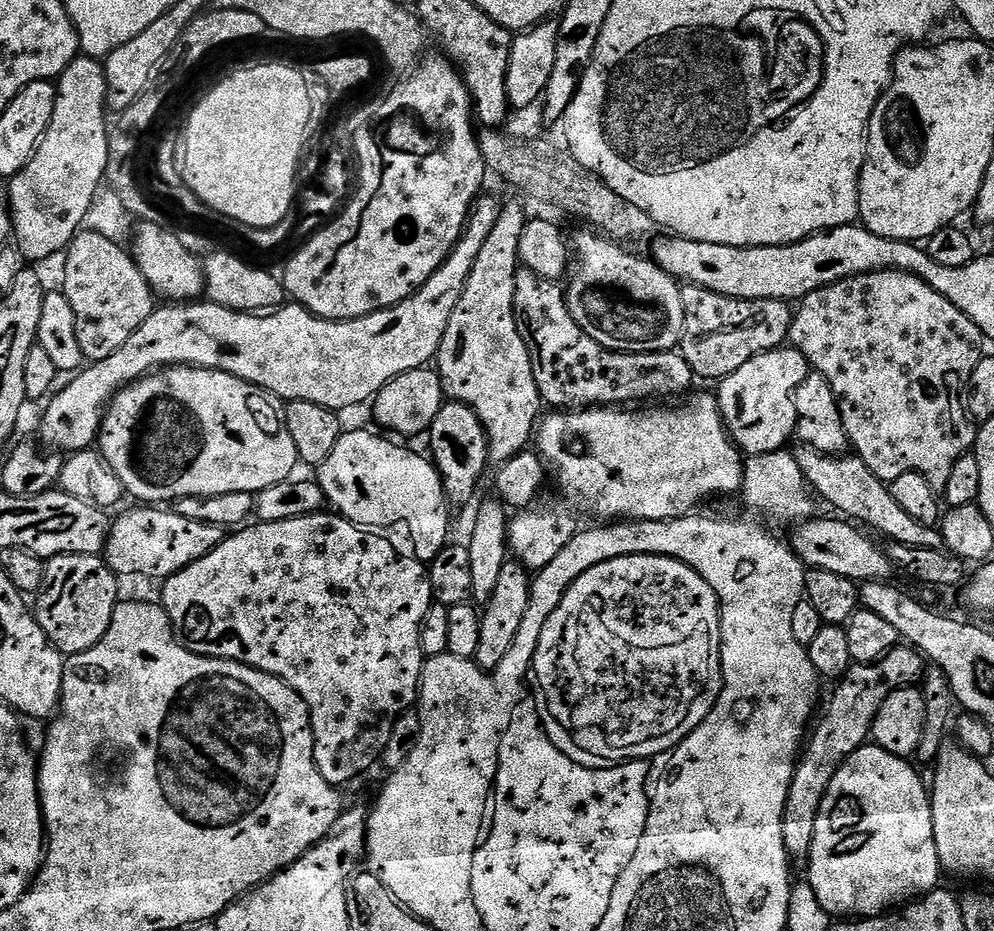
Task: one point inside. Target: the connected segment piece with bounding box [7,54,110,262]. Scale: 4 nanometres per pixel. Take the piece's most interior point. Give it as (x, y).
(50, 197)

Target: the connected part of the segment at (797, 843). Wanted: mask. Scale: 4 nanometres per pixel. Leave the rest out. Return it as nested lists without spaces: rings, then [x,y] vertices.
[[[897,646],[888,651],[877,664],[853,664],[833,687],[837,688],[832,692],[832,701],[820,725],[811,729],[803,745],[802,755],[790,782],[786,810],[782,814],[782,842],[786,846],[788,863],[793,869],[807,869],[814,846],[814,826],[818,826],[818,810],[822,810],[822,798],[826,798],[826,790],[830,790],[834,774],[838,774],[849,756],[865,747],[882,702],[886,702],[894,690],[919,685],[925,675],[925,657],[911,646]]]

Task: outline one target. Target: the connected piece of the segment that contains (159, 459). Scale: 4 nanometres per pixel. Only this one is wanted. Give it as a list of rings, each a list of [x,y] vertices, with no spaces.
[[[188,364],[161,368],[149,375],[141,376],[140,379],[125,385],[120,392],[117,392],[112,397],[112,402],[108,405],[108,410],[104,413],[104,420],[100,424],[98,451],[110,466],[110,470],[114,470],[114,474],[118,474],[125,493],[129,497],[137,496],[140,499],[137,501],[147,502],[152,506],[163,505],[165,503],[163,500],[175,502],[187,496],[217,496],[218,494],[234,494],[235,492],[255,494],[270,486],[278,486],[283,480],[289,479],[295,473],[292,471],[298,468],[294,438],[290,438],[290,430],[284,424],[282,404],[277,397],[267,392],[266,389],[254,386],[229,372],[213,368],[192,368]]]

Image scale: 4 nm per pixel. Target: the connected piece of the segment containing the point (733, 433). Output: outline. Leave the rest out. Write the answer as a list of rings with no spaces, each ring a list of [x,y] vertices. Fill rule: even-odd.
[[[781,346],[750,358],[750,362],[746,362],[746,366],[738,366],[738,370],[734,370],[734,374],[719,381],[720,418],[724,421],[724,427],[728,429],[732,443],[740,449],[741,453],[757,456],[758,454],[779,452],[787,445],[784,443],[788,439],[791,441],[795,437],[798,410],[794,410],[794,394],[798,390],[798,386],[802,386],[809,371],[808,359],[797,348]]]

